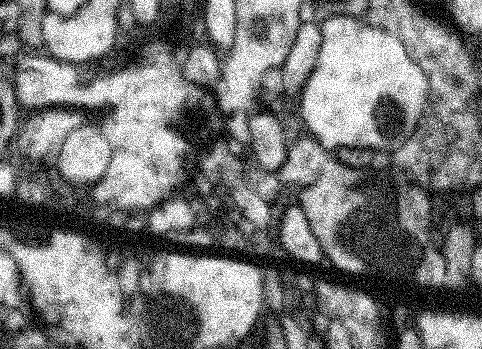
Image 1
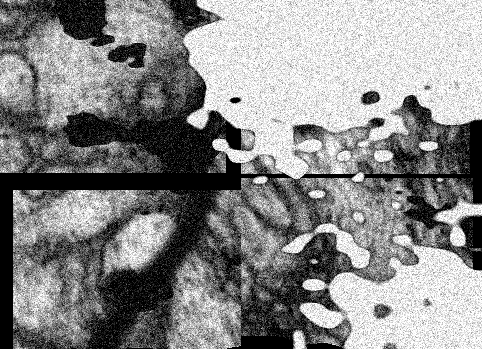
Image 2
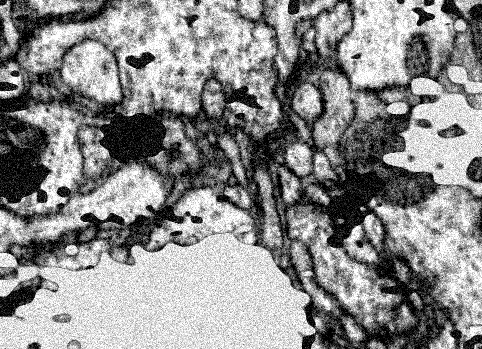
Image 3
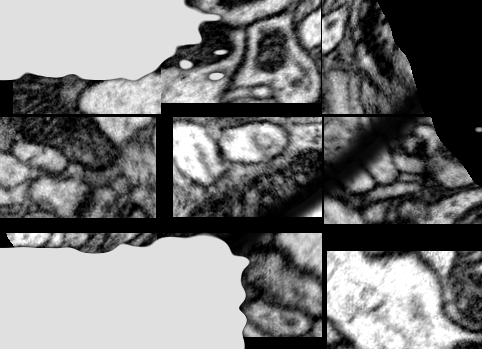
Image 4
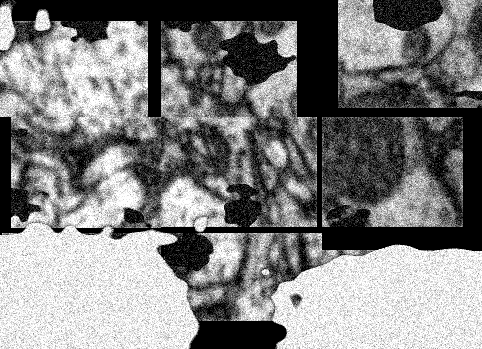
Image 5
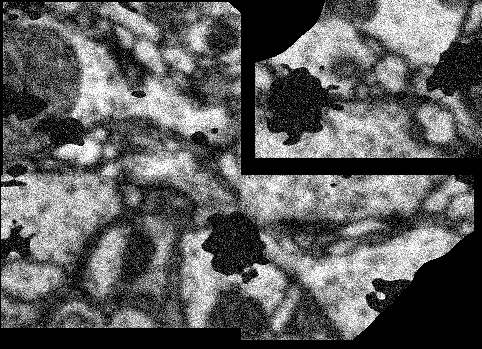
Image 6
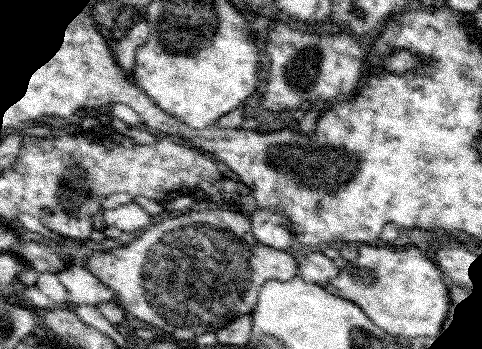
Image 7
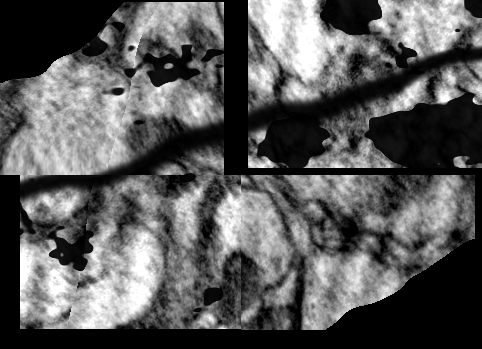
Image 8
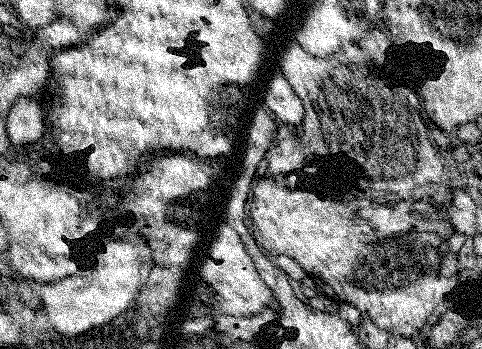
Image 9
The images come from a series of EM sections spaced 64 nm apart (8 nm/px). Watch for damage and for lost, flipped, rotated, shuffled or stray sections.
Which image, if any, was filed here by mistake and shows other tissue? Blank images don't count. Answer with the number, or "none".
4

